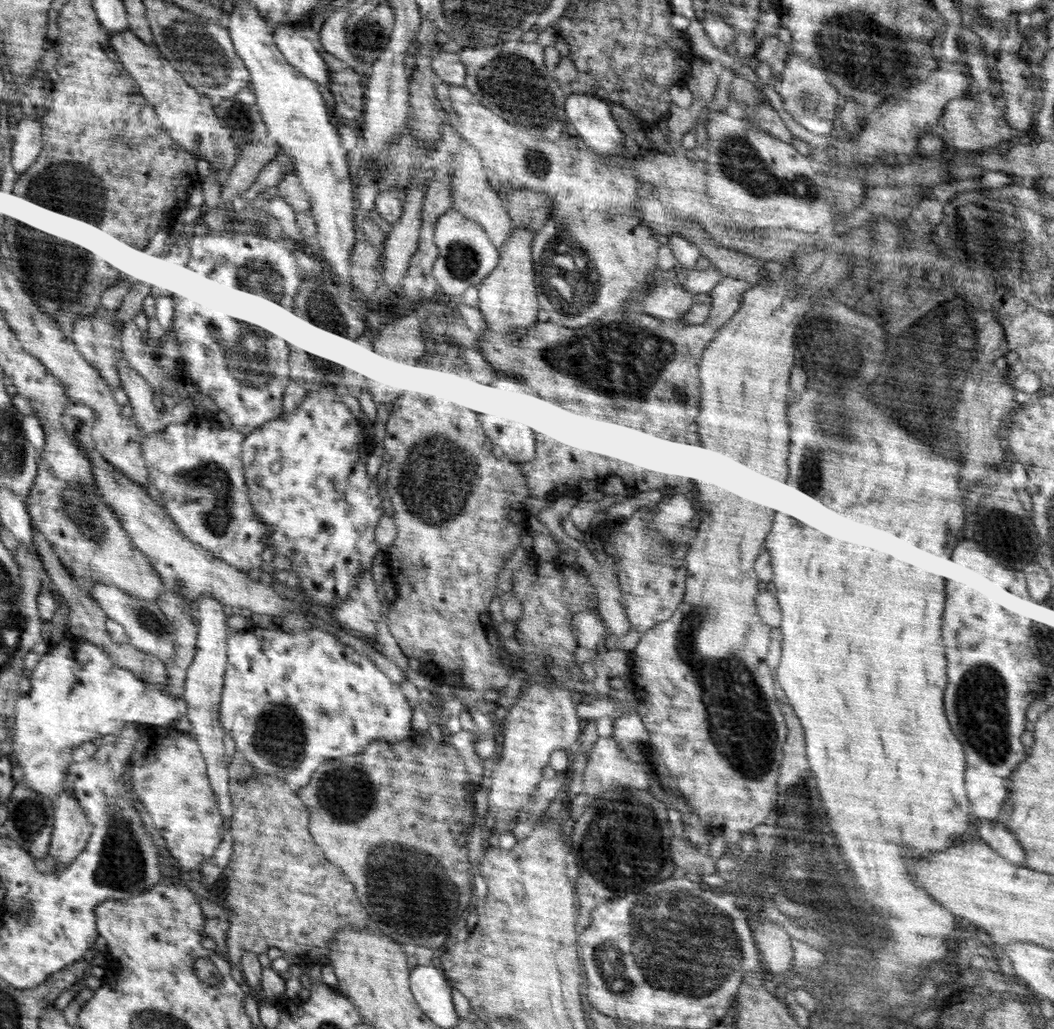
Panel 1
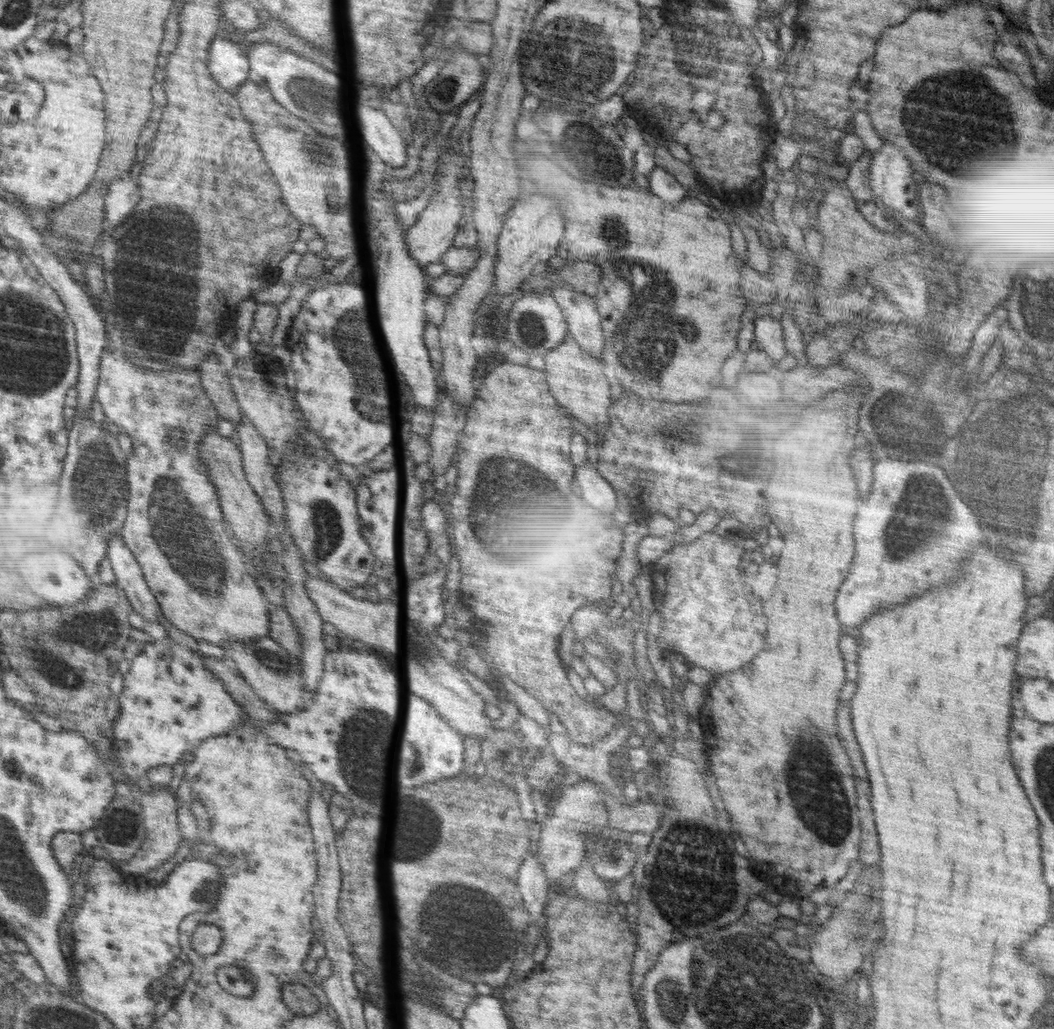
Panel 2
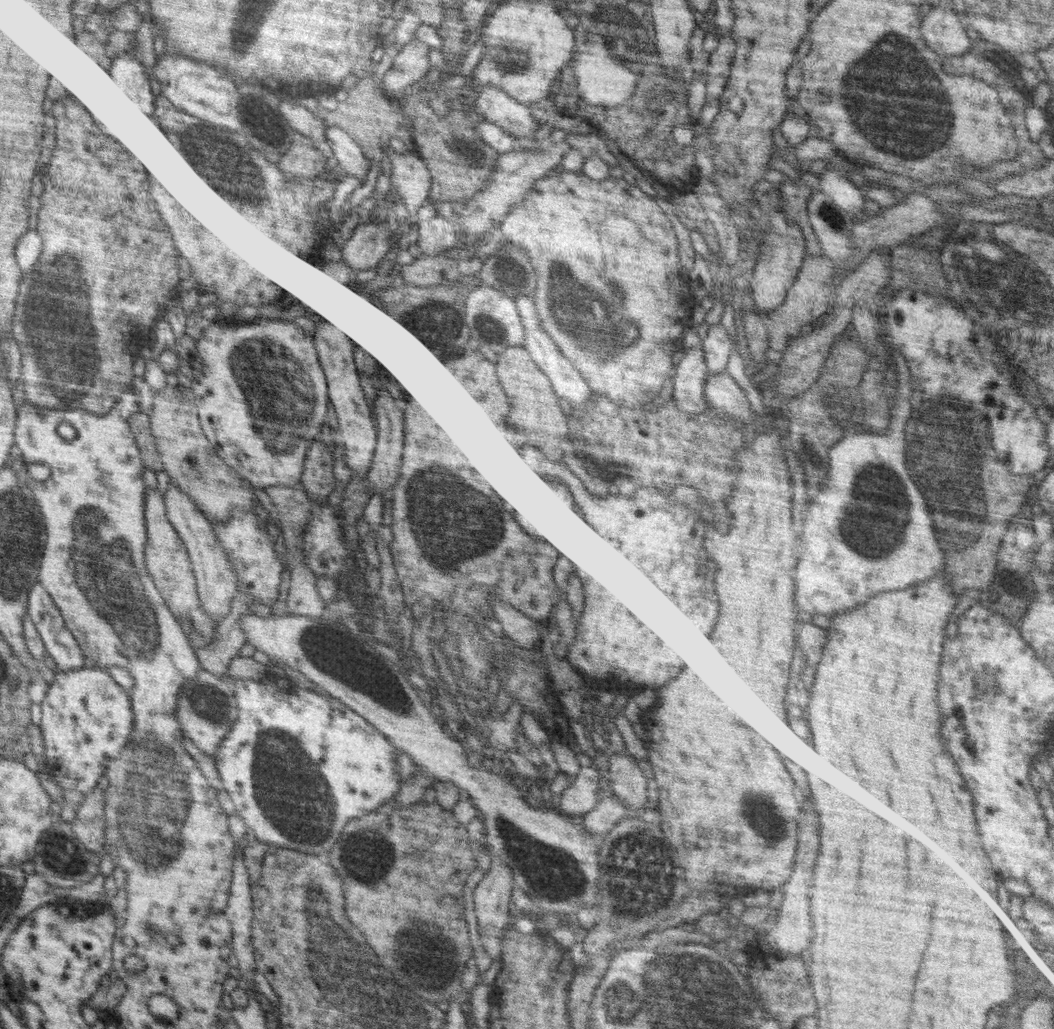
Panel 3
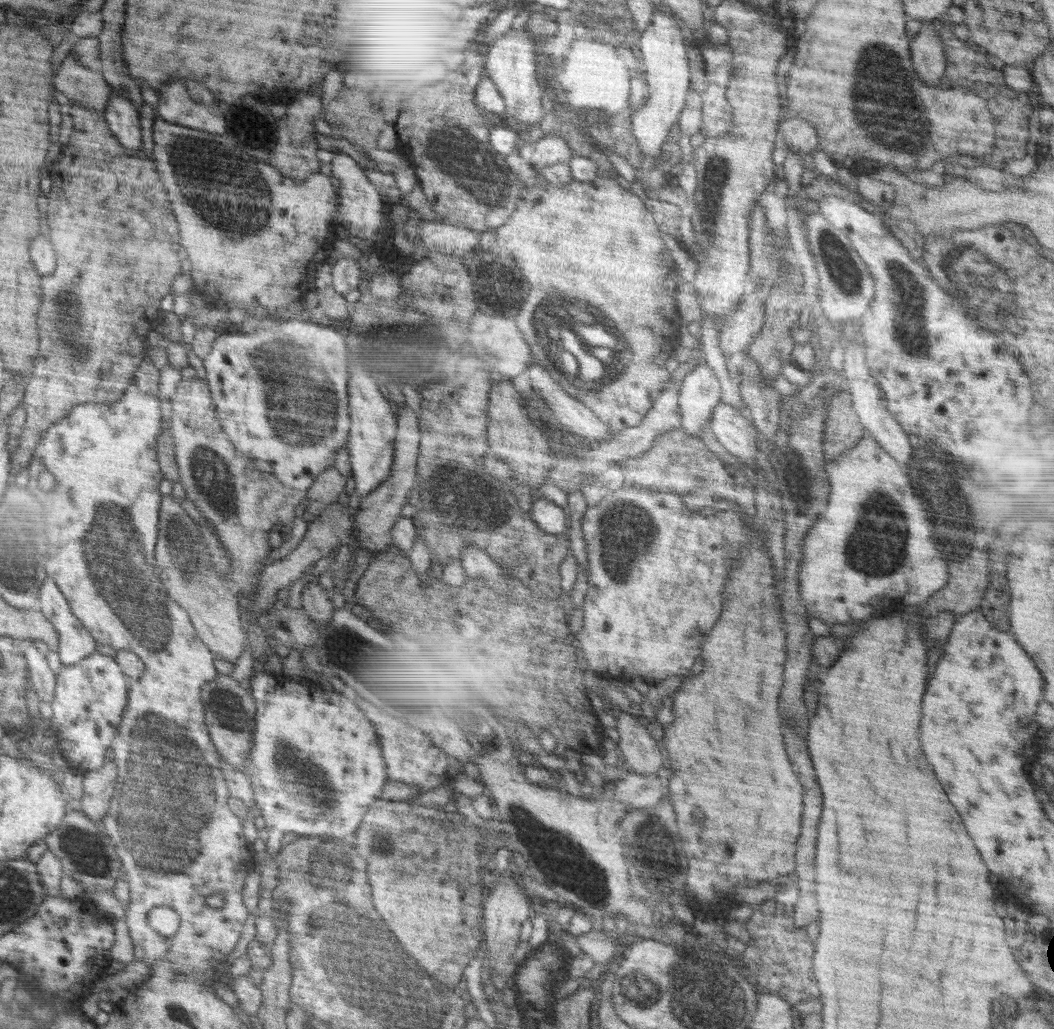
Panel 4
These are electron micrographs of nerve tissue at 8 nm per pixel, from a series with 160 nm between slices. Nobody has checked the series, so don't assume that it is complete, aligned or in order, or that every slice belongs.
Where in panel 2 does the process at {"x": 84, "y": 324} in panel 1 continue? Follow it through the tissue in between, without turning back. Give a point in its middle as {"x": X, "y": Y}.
{"x": 216, "y": 384}

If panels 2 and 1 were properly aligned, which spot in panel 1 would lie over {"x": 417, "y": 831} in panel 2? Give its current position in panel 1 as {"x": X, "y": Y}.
{"x": 365, "y": 797}

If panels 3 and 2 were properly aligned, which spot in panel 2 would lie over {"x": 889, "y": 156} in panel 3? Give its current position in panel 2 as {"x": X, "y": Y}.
{"x": 955, "y": 174}

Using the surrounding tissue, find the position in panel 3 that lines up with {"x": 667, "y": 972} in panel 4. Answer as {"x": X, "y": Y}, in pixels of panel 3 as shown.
{"x": 656, "y": 984}

